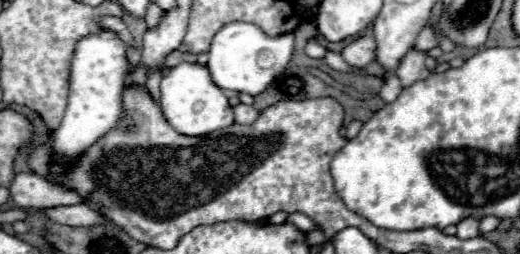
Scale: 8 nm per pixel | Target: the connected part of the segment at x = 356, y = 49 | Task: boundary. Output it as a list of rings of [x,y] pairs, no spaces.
[[[361,36],[361,38],[353,40],[349,46],[345,46],[341,56],[345,58],[347,64],[363,68],[363,66],[367,66],[369,62],[375,60],[375,56],[377,56],[377,42],[375,42],[373,36]]]

